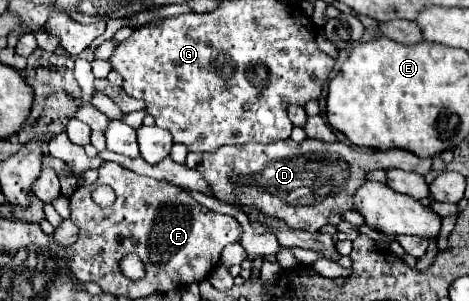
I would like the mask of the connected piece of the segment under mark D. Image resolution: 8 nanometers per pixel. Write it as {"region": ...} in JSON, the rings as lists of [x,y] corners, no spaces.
{"region":[[[282,140],[274,144],[240,144],[240,146],[222,146],[218,152],[190,152],[186,158],[186,164],[194,170],[200,170],[204,178],[210,182],[214,188],[216,196],[226,200],[226,202],[240,202],[252,208],[258,208],[266,212],[268,216],[284,220],[290,228],[296,230],[308,230],[308,232],[318,232],[324,224],[338,224],[342,218],[342,212],[352,210],[352,194],[356,188],[360,188],[366,180],[366,172],[374,168],[398,168],[400,170],[416,172],[416,174],[426,174],[432,170],[432,158],[418,158],[410,154],[408,150],[392,148],[386,152],[358,152],[342,142],[326,144],[320,140],[304,140],[296,144],[294,140]]]}

